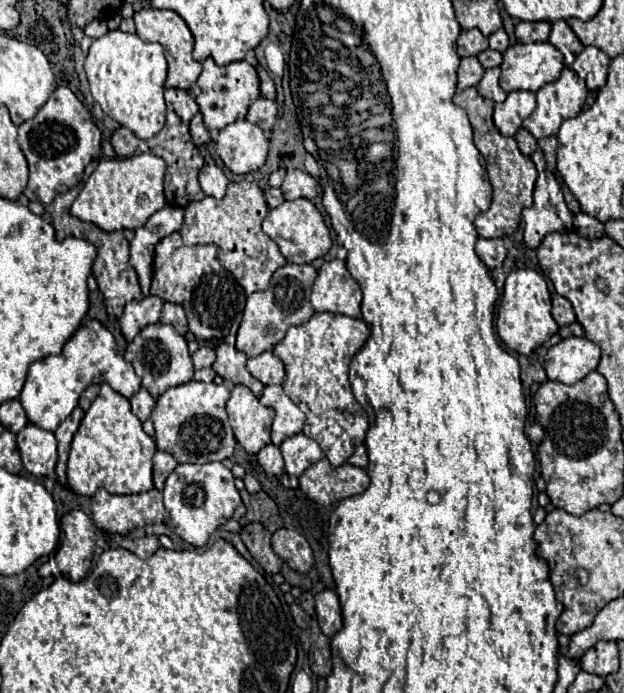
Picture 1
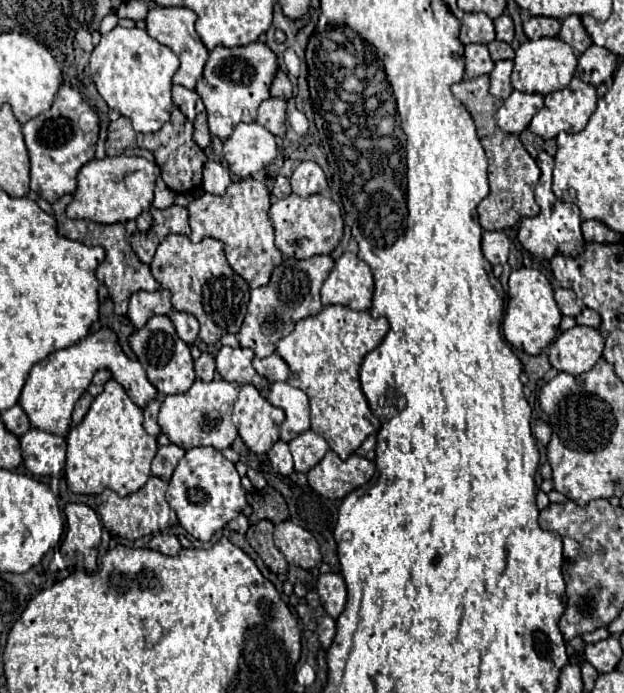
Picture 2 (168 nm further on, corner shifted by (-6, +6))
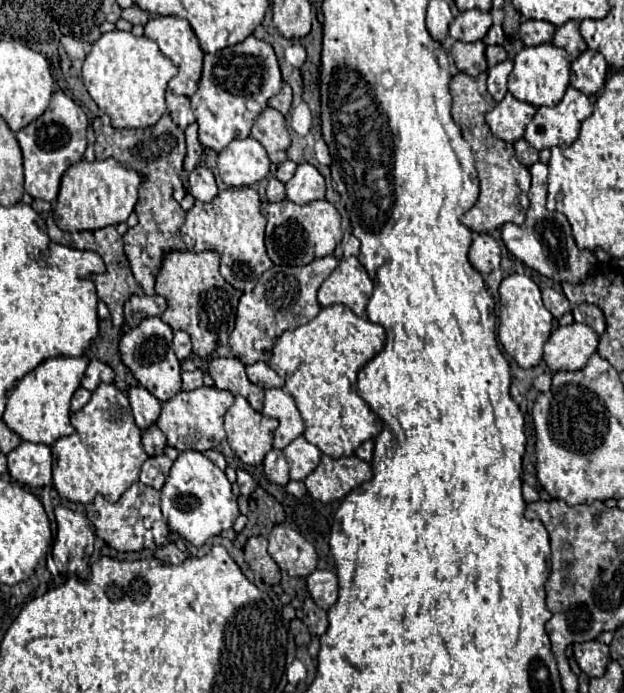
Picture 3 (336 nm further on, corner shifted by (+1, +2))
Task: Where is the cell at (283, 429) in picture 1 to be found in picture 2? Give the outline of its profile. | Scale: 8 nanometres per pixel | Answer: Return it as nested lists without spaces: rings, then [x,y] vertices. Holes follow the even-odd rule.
[[[272,383],[268,401],[286,413],[286,419],[280,425],[282,441],[288,443],[300,433],[310,429],[310,407],[308,407],[308,397],[304,391],[288,383]]]

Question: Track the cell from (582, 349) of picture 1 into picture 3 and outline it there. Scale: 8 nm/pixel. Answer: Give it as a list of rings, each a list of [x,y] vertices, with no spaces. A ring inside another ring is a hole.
[[[585,323],[559,327],[545,343],[543,361],[555,371],[579,371],[597,351],[599,335]]]

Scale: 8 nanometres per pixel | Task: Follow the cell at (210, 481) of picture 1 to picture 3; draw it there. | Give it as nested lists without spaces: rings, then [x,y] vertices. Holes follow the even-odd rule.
[[[181,451],[175,459],[161,489],[161,511],[167,517],[169,527],[195,547],[201,547],[209,537],[231,529],[233,521],[239,517],[237,499],[231,493],[227,475],[199,451]]]

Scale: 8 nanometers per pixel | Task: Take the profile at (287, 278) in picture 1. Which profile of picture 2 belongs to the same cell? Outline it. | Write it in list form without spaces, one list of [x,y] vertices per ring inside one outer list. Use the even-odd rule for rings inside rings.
[[[316,255],[310,259],[284,259],[270,277],[270,283],[258,287],[250,293],[248,313],[238,333],[240,347],[248,347],[256,353],[256,357],[268,357],[274,353],[276,343],[294,331],[294,325],[300,319],[312,317],[322,309],[320,303],[320,287],[330,275],[334,267],[334,259],[330,255]]]

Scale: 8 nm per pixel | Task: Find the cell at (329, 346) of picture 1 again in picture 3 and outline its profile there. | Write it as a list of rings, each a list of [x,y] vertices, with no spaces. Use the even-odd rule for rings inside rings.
[[[329,305],[309,323],[285,331],[275,347],[269,365],[285,379],[285,391],[293,395],[305,421],[305,439],[329,457],[353,455],[355,449],[379,435],[381,419],[357,393],[359,369],[375,357],[385,343],[385,329],[369,319],[357,317],[345,305]]]

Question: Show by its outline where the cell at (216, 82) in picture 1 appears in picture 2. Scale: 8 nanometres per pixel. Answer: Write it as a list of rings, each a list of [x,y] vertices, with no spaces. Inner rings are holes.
[[[254,41],[242,47],[214,47],[204,67],[204,75],[196,85],[196,93],[204,101],[208,113],[210,135],[228,139],[238,123],[254,123],[262,101],[270,97],[270,85],[278,71],[278,59],[266,43]]]

